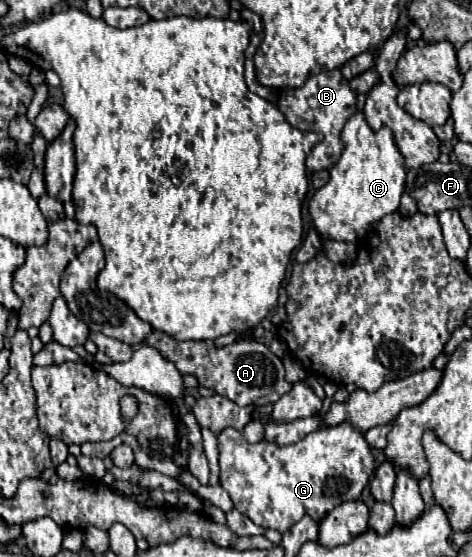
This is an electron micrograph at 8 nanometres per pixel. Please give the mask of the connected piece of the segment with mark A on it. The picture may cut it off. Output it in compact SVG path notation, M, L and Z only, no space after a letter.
M151 332L151 336L143 342L155 346L167 360L175 362L181 374L197 376L199 384L205 388L213 388L217 394L227 396L239 406L265 406L277 402L283 394L287 394L293 384L285 380L285 368L281 360L265 346L253 340L235 342L231 346L215 348L213 342L195 342L195 340L175 340L163 332Z

